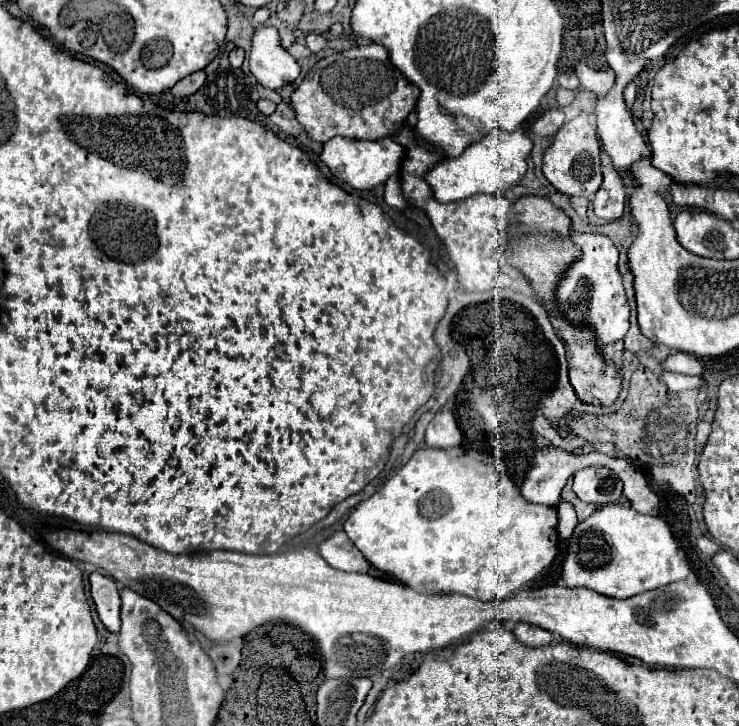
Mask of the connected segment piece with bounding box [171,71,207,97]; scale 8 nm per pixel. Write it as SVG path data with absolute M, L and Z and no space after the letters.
M199 71L199 73L193 73L181 81L177 81L173 87L171 87L171 93L173 95L179 95L179 97L187 97L187 95L193 95L203 83L205 83L205 71Z

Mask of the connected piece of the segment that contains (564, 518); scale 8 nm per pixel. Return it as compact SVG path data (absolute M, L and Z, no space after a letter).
M561 501L561 503L557 505L557 511L559 511L559 525L557 525L559 535L567 539L567 537L573 535L573 529L575 529L575 525L579 523L579 521L577 521L577 515L575 515L575 509L573 509L571 503Z

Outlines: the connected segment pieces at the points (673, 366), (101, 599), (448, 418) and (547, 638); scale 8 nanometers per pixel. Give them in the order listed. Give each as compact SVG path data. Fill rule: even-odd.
M677 353L677 355L671 355L669 359L663 361L663 371L673 371L673 373L685 373L685 375L703 377L705 365L697 357L689 355L689 353Z
M99 571L89 575L91 581L91 595L95 601L95 609L103 625L111 633L119 633L121 619L119 619L119 609L121 609L121 599L119 599L119 589L115 581Z
M439 411L431 423L427 425L427 433L425 433L425 443L429 447L437 447L437 449L449 449L449 447L457 447L461 443L463 435L461 429L457 425L457 419L451 411Z
M517 623L515 629L513 629L515 637L529 645L529 647L539 647L539 645L549 645L553 635L541 627L535 627L535 625L529 625L529 623Z

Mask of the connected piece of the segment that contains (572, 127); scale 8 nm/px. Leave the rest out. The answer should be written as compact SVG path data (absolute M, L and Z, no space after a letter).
M587 113L563 123L563 127L555 133L555 141L543 153L543 175L545 179L567 197L593 197L601 187L601 165L599 165L599 141L595 135L595 127Z

